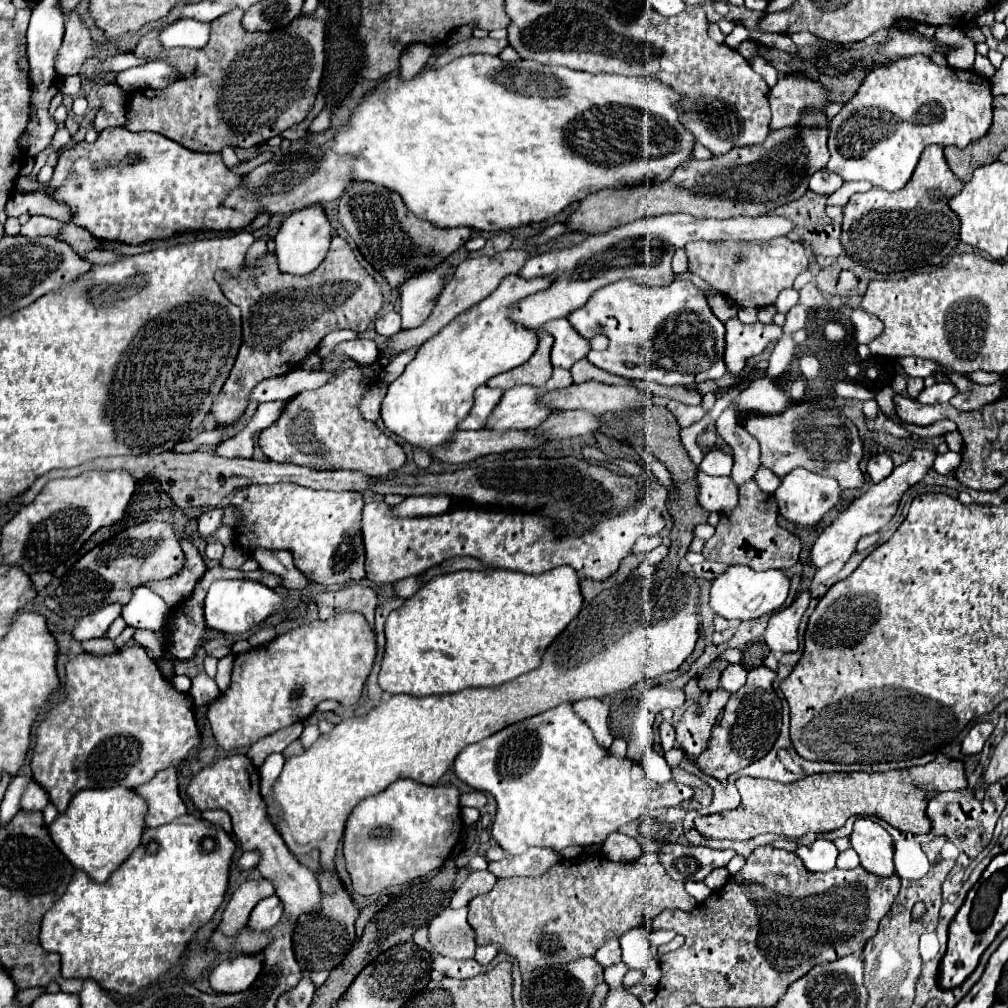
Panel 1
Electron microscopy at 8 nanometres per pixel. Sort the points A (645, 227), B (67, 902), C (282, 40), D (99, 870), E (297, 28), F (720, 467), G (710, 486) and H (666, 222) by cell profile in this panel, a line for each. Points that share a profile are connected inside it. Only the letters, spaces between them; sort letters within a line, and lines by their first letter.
A H
B
C E
D
F
G

